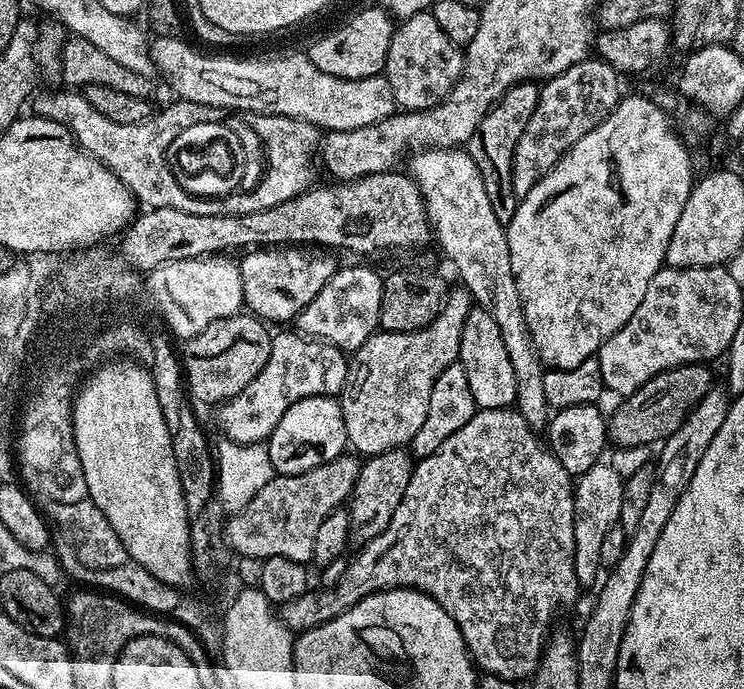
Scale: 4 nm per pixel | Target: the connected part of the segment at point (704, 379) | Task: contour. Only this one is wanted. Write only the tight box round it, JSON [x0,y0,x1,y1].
[610,363,714,448]

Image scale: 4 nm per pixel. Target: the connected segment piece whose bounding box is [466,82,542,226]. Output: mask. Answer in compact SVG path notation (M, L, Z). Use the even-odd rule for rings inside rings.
M536 82L515 84L492 109L482 118L478 130L468 141L466 150L474 158L478 170L482 174L482 182L486 186L486 195L490 197L490 206L498 222L508 225L514 218L518 197L514 190L512 177L512 160L516 156L516 144L526 134L526 126L530 118L534 118L534 110L540 101L541 85Z

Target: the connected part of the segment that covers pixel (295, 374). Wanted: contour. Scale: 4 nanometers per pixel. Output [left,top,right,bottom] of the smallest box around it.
[215,331,349,444]

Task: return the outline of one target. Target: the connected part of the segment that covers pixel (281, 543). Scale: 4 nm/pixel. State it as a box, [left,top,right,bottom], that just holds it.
[222,454,361,565]

